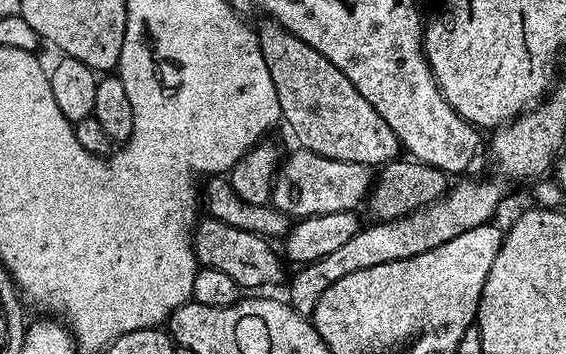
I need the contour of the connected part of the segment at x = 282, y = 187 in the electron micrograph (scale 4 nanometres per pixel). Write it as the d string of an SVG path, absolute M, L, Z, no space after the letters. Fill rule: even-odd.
M295 150L290 157L281 161L274 178L272 204L291 218L319 216L320 214L336 214L336 210L355 211L358 203L365 201L372 187L372 168L368 165L357 165L355 162L340 162L333 158L324 158L320 154Z

